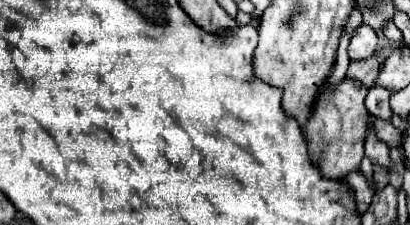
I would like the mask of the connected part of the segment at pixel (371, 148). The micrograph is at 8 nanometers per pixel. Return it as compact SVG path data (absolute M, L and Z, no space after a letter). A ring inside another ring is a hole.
M373 115L369 117L369 131L367 131L367 139L365 139L365 155L371 161L375 161L383 167L389 167L389 163L387 163L389 161L387 159L387 143L377 139L377 135L375 135L375 117Z

